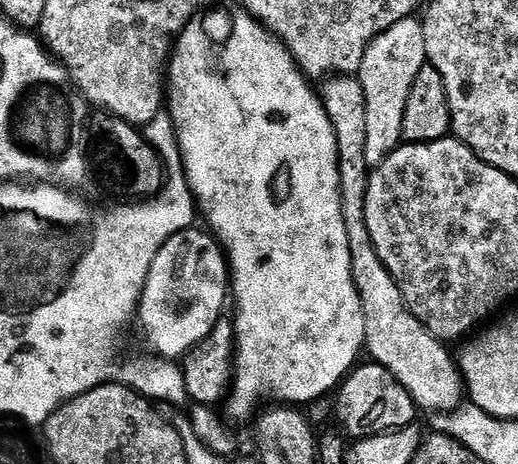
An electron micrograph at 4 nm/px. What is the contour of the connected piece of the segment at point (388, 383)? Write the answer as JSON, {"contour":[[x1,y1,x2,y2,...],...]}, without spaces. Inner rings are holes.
{"contour":[[364,362,355,367,350,376,343,381,337,396,338,420,346,427,345,435,354,436,355,441,369,436,379,436,385,432,395,432,401,428,409,428,417,421,414,419,420,416,420,409,415,404,412,394,387,368,373,362]]}

